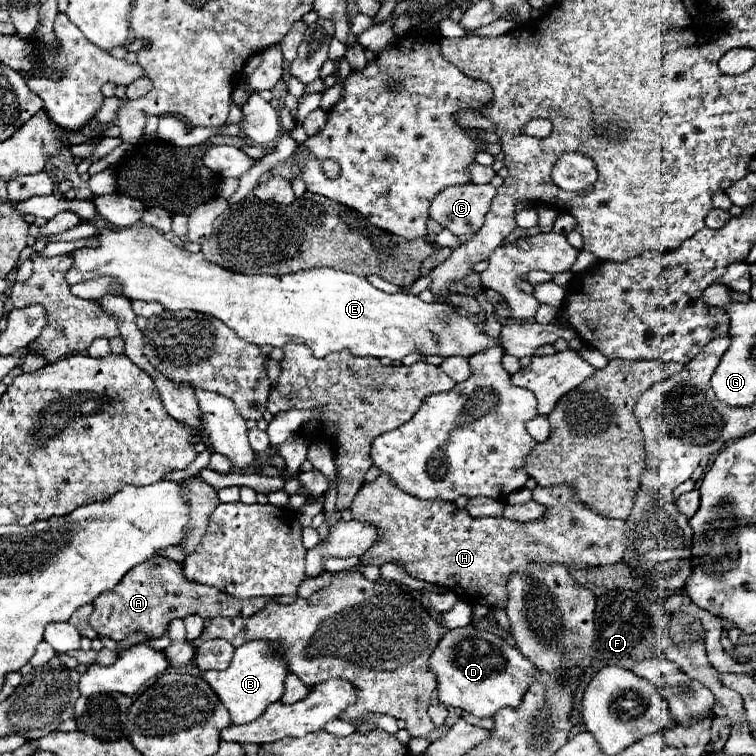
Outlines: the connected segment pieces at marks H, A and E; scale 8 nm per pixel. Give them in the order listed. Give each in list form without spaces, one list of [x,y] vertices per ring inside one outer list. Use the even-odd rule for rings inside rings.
[[[381,474],[375,482],[363,484],[357,492],[351,512],[353,518],[359,522],[371,522],[379,528],[381,540],[371,546],[367,554],[361,556],[363,564],[383,566],[389,562],[401,564],[409,576],[445,586],[447,590],[453,590],[461,600],[469,602],[471,606],[483,604],[483,606],[507,606],[507,580],[511,574],[519,570],[527,570],[529,564],[549,566],[549,564],[561,564],[565,568],[595,568],[595,566],[607,566],[617,564],[623,558],[625,552],[625,522],[623,520],[609,520],[595,510],[591,510],[585,502],[579,500],[575,494],[573,484],[559,484],[559,486],[535,486],[533,488],[535,502],[541,502],[547,506],[547,512],[543,518],[535,522],[513,522],[505,518],[471,518],[469,512],[463,508],[457,508],[455,502],[445,500],[421,500],[415,496],[409,496],[407,492],[395,488],[393,482],[389,482],[387,474]]]
[[[149,558],[147,562],[141,562],[115,586],[115,590],[103,592],[93,602],[93,616],[89,618],[91,628],[99,636],[107,636],[111,640],[123,640],[127,634],[133,634],[137,630],[149,632],[155,638],[159,638],[165,630],[165,626],[175,618],[185,618],[189,614],[199,614],[203,618],[215,618],[215,616],[249,616],[261,610],[267,604],[267,598],[249,598],[249,600],[235,600],[217,588],[203,586],[197,582],[191,582],[185,578],[183,568],[167,558]]]
[[[131,226],[121,230],[105,228],[97,234],[101,246],[91,250],[83,248],[73,252],[73,268],[65,274],[67,282],[77,284],[91,278],[115,276],[123,284],[123,294],[131,300],[155,300],[161,302],[167,310],[195,310],[203,314],[211,314],[233,328],[239,338],[253,344],[269,344],[269,346],[285,346],[287,342],[297,342],[309,346],[317,358],[323,358],[331,352],[351,350],[355,356],[375,356],[375,358],[391,358],[393,362],[401,362],[411,352],[423,352],[427,356],[473,356],[481,350],[491,348],[493,344],[501,344],[499,340],[489,338],[485,332],[471,322],[469,316],[459,312],[451,314],[447,322],[441,322],[441,314],[447,312],[445,304],[425,304],[417,296],[411,294],[387,294],[377,290],[367,278],[355,276],[351,272],[341,272],[333,268],[313,268],[297,274],[285,276],[269,276],[269,274],[239,274],[221,268],[219,264],[209,262],[201,252],[193,254],[181,246],[175,246],[167,240],[159,230],[151,226]]]

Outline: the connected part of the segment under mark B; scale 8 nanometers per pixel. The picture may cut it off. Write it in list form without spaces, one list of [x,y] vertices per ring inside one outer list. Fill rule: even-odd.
[[[247,642],[235,650],[231,666],[223,672],[201,672],[201,678],[215,690],[223,706],[227,706],[233,724],[247,724],[257,720],[265,708],[283,696],[283,684],[287,676],[287,664],[267,642]]]

